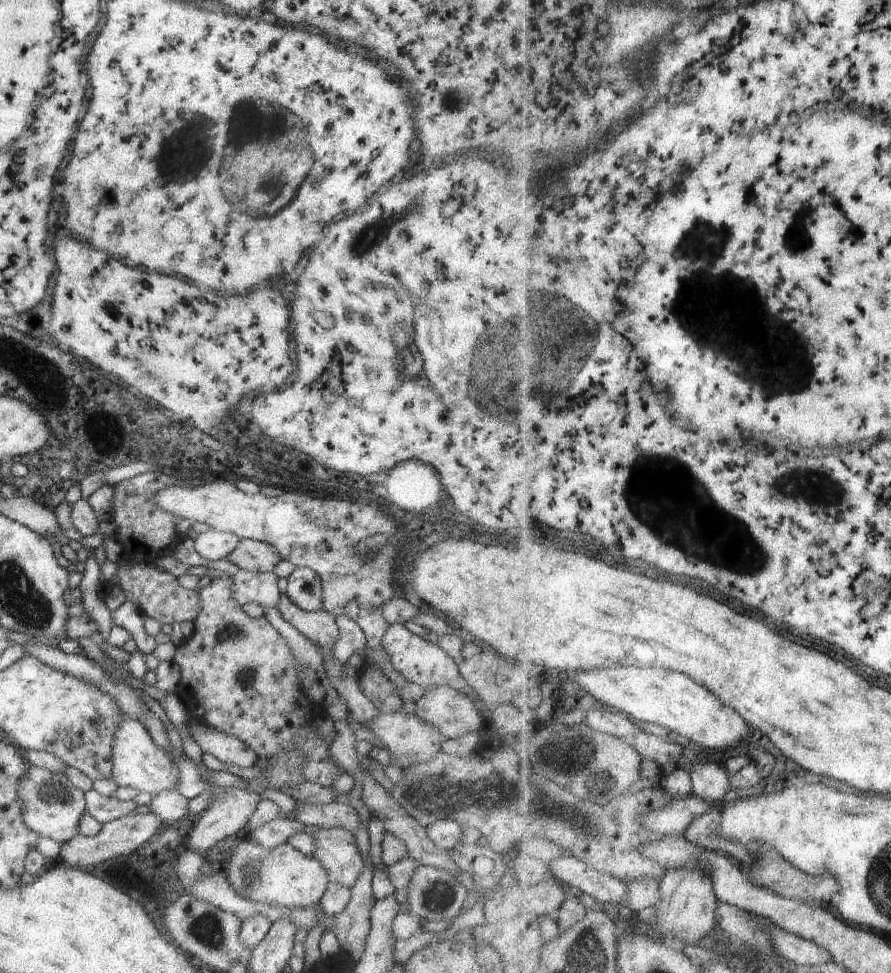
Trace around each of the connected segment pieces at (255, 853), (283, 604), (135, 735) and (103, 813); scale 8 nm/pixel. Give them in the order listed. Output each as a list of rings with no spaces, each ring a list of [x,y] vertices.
[[[245,835],[226,862],[224,871],[240,898],[286,908],[319,904],[329,882],[328,874],[319,861],[302,854],[288,842],[270,850]]]
[[[285,593],[280,594],[277,609],[282,618],[296,628],[300,634],[314,640],[320,648],[328,648],[334,652],[334,644],[340,634],[334,616],[324,611],[306,612],[298,608]]]
[[[125,718],[116,728],[114,746],[112,746],[112,780],[119,786],[134,788],[141,792],[155,795],[166,790],[176,790],[178,770],[162,748],[154,744],[148,729],[136,719]]]
[[[93,788],[85,792],[86,811],[100,822],[106,824],[123,816],[134,815],[138,804],[134,800],[122,801],[116,796],[105,797],[98,794]]]

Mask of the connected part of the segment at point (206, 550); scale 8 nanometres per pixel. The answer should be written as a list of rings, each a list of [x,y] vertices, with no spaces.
[[[209,529],[198,535],[194,548],[202,558],[220,560],[232,554],[240,541],[235,534]]]

